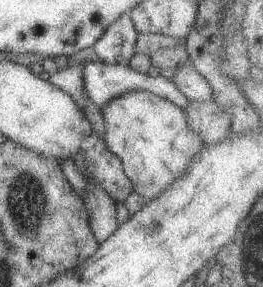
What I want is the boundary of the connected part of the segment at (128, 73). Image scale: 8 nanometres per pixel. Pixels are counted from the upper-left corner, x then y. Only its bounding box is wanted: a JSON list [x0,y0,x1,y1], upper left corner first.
[82,61,189,110]

